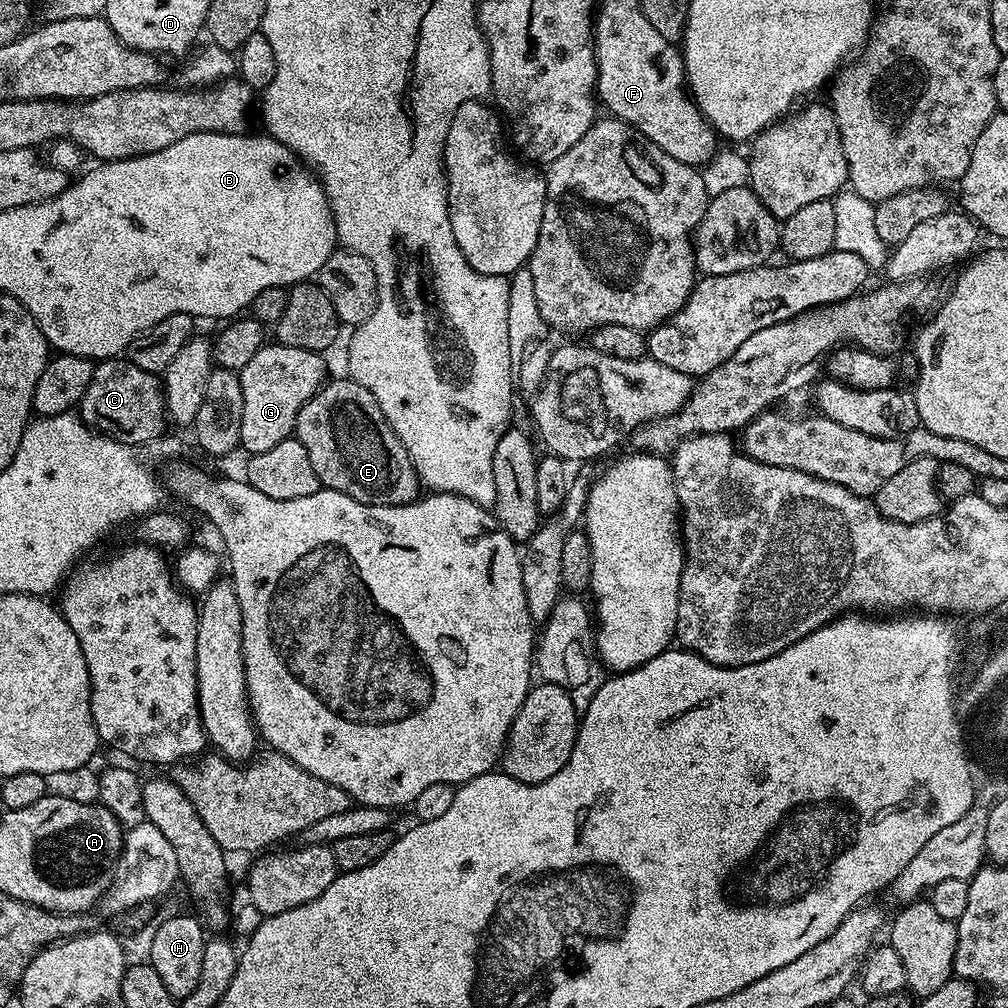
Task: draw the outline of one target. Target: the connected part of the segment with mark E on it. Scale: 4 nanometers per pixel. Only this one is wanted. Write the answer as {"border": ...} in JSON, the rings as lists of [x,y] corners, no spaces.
{"border":[[[350,378],[332,380],[320,385],[320,389],[298,410],[295,439],[306,446],[306,454],[314,465],[323,487],[346,494],[363,504],[408,504],[421,495],[422,485],[416,476],[416,467],[406,454],[398,434],[386,422],[374,394]]]}

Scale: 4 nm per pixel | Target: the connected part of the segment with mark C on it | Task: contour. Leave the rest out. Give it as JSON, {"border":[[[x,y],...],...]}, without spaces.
{"border":[[[120,356],[96,364],[86,394],[79,402],[78,414],[87,426],[126,445],[141,446],[151,440],[159,441],[168,427],[161,379]]]}

